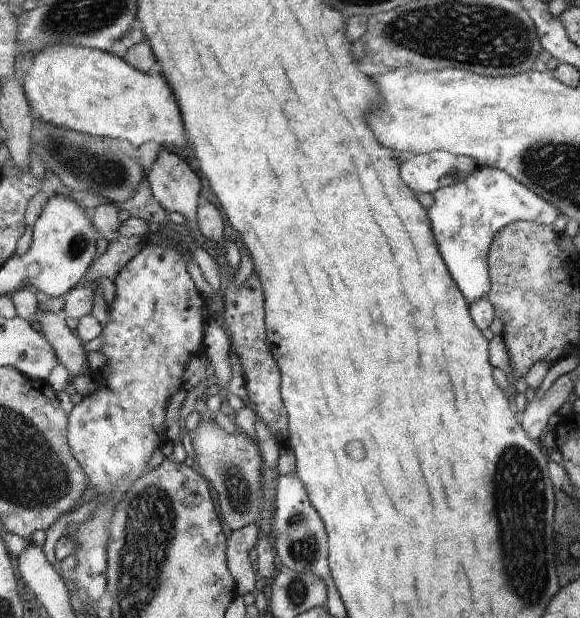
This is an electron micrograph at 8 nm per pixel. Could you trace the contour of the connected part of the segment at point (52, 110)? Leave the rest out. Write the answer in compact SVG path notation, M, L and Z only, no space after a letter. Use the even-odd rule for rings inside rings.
M75 44L47 46L31 55L23 69L22 87L34 118L89 136L127 140L133 148L139 148L145 142L155 142L162 147L173 146L179 150L187 146L187 134L177 100L161 74L143 74L113 54Z

